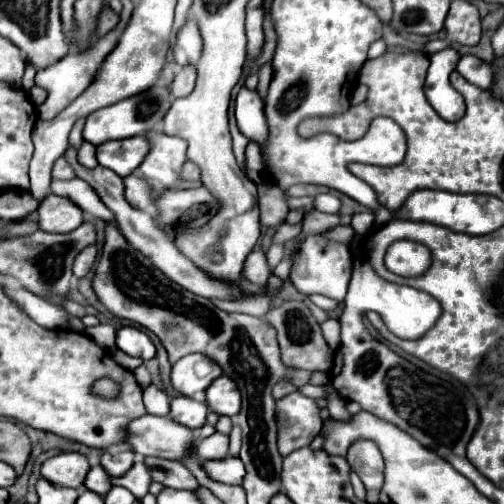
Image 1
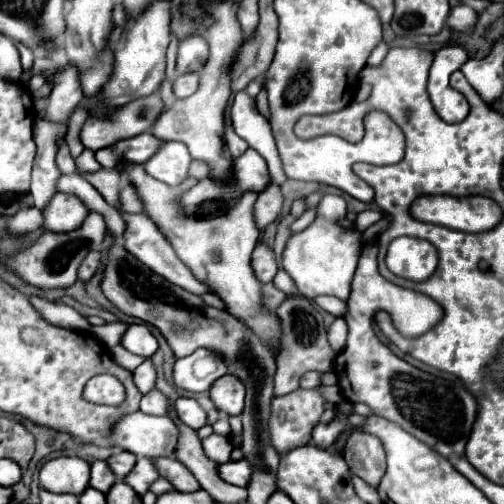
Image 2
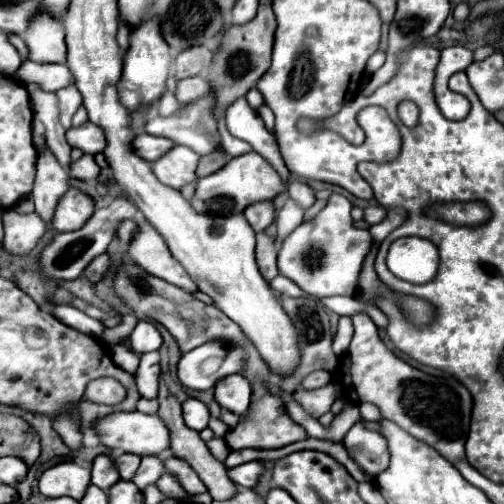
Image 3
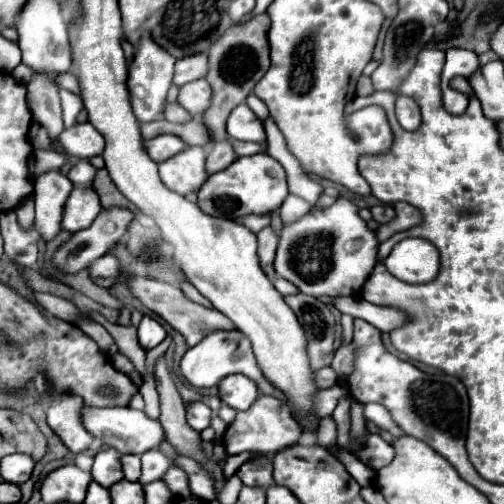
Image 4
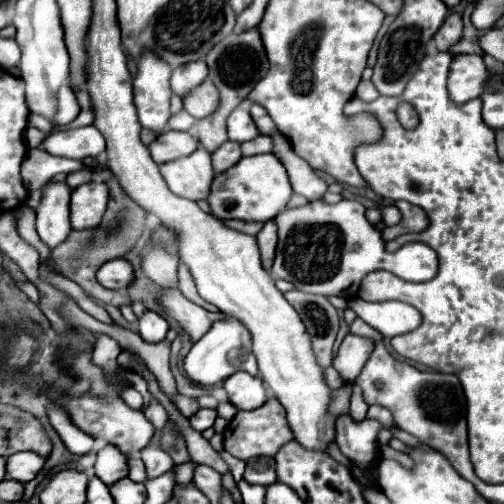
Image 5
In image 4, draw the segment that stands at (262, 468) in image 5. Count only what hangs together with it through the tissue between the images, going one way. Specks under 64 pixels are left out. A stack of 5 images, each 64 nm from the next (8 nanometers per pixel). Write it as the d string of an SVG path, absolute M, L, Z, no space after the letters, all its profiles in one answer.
M270 456L250 458L240 466L238 476L246 486L268 488L272 484L272 458Z

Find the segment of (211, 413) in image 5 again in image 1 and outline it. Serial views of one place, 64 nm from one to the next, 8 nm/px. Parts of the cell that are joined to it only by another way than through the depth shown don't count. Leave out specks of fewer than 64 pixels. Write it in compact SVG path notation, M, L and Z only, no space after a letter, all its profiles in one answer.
M178 396L172 400L172 420L180 422L182 426L188 428L202 428L206 422L206 406L202 406L200 402L186 398L186 396Z

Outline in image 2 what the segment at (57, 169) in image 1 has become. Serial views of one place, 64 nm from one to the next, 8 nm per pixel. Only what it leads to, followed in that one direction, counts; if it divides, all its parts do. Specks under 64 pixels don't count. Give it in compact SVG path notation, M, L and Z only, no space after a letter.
M58 140L58 154L56 154L56 164L64 174L74 174L76 166L74 166L74 158L68 152L68 144L66 140Z

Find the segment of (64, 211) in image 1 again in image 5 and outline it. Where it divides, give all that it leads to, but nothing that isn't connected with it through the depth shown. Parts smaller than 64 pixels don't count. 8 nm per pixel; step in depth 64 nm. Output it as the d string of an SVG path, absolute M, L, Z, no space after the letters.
M88 182L78 186L72 192L70 202L70 220L74 230L90 230L96 228L102 220L102 214L106 212L108 204L108 186L104 182Z

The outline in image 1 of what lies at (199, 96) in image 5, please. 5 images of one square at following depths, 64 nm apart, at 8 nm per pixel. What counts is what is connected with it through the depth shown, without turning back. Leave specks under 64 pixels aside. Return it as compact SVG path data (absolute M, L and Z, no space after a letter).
M188 66L176 74L170 90L176 98L182 98L182 96L188 96L194 90L194 86L196 86L196 68Z

